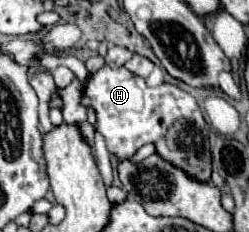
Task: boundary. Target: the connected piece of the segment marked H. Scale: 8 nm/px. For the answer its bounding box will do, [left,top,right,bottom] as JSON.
[82,66,212,182]

